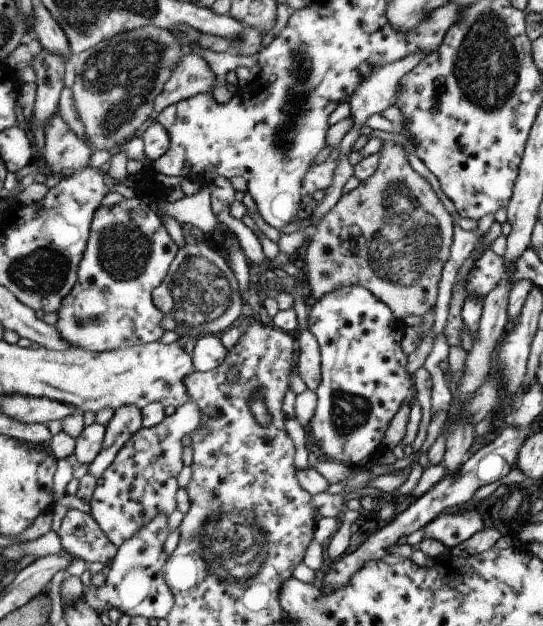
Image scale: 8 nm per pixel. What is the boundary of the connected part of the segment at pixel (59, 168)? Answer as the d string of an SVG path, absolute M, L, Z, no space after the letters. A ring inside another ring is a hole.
M60 109L52 115L52 121L48 121L44 135L44 160L52 173L63 178L72 177L74 173L90 167L88 162L94 149L88 147L88 143L80 139L72 127L68 127L68 121L60 115Z

